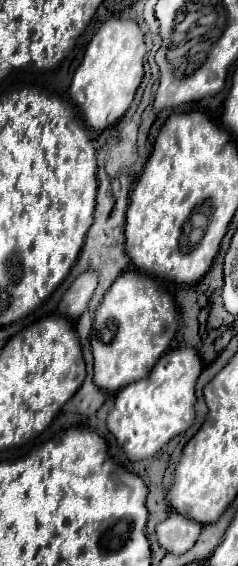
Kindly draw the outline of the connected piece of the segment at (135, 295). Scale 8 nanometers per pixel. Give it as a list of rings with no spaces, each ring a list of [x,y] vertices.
[[[136,271],[122,273],[98,305],[92,327],[94,383],[104,391],[118,391],[128,383],[144,379],[158,357],[168,349],[178,329],[178,313],[170,295],[166,301],[152,277]]]

